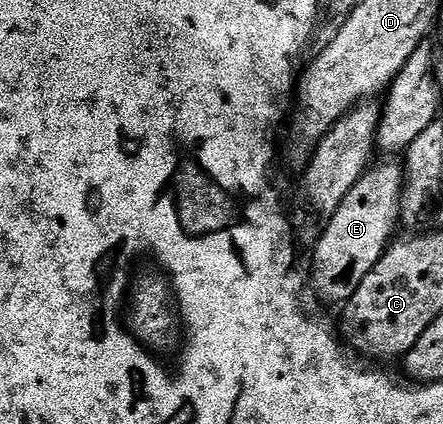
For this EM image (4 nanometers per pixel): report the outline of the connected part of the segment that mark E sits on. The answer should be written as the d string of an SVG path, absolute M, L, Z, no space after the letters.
M378 164L366 169L366 173L358 179L356 186L348 190L344 202L325 221L326 229L314 248L314 288L322 300L330 304L345 305L346 301L356 294L356 286L364 282L364 274L380 262L380 258L395 239L394 227L399 227L402 209L402 177L404 168L398 164Z

